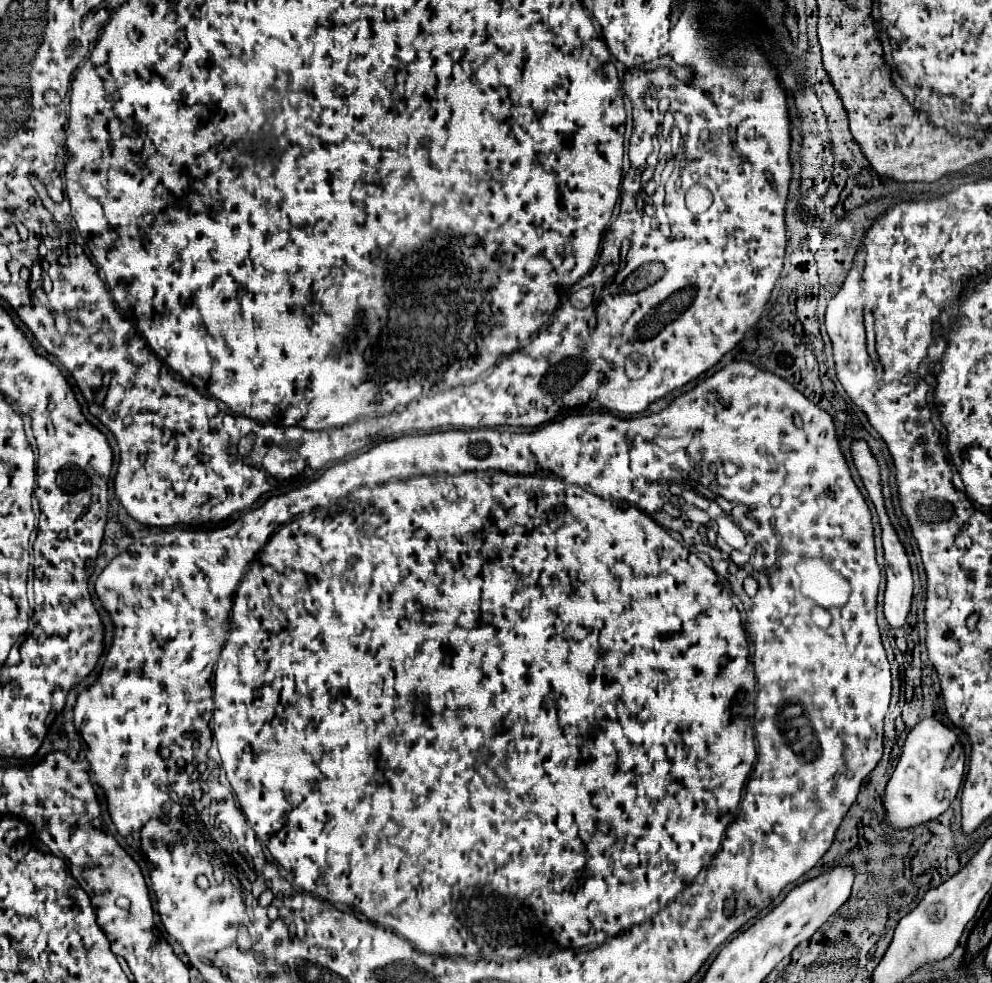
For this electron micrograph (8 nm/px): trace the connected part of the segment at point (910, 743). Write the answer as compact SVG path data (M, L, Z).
M937 719L919 721L907 735L899 763L885 789L885 823L893 829L911 829L921 823L937 819L953 799L963 783L965 753L957 735Z

